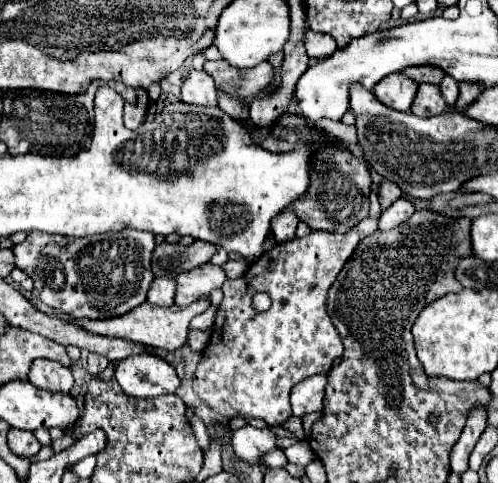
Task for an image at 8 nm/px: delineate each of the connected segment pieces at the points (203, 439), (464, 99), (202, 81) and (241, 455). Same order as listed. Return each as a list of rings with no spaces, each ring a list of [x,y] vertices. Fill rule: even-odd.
[[[193,414],[190,419],[190,425],[192,426],[200,448],[203,451],[207,450],[210,442],[210,437],[203,421],[196,414]]]
[[[460,84],[460,96],[458,96],[456,108],[466,108],[480,92],[482,92],[482,86],[478,84]]]
[[[192,70],[182,84],[182,102],[200,104],[200,106],[216,106],[216,88],[210,74],[204,70]]]
[[[244,426],[232,432],[230,444],[238,460],[246,462],[248,466],[262,464],[262,456],[270,450],[276,450],[276,436],[272,430],[260,430],[252,426]]]

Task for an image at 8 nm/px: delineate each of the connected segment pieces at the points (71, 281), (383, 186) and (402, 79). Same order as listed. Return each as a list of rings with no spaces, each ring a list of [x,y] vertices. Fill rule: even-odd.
[[[134,228],[124,232],[106,232],[106,236],[64,238],[44,232],[30,232],[28,238],[14,246],[16,268],[24,270],[40,294],[42,304],[72,318],[104,320],[130,312],[146,302],[146,292],[154,280],[152,252],[154,234]]]
[[[382,180],[380,182],[380,192],[378,192],[378,198],[380,198],[380,206],[386,210],[394,200],[398,200],[402,196],[402,190],[398,188],[398,184],[390,184],[390,180]]]
[[[394,72],[394,74],[382,78],[372,88],[372,92],[376,94],[376,98],[382,104],[386,104],[398,112],[410,110],[410,104],[414,102],[414,96],[416,96],[416,90],[418,90],[418,84],[414,84],[414,80],[410,80],[402,72]]]

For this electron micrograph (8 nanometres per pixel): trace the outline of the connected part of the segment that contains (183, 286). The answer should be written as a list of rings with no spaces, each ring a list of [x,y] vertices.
[[[204,264],[190,272],[182,272],[176,276],[176,306],[190,306],[194,300],[202,296],[210,296],[212,290],[222,288],[226,282],[226,272],[220,266]]]

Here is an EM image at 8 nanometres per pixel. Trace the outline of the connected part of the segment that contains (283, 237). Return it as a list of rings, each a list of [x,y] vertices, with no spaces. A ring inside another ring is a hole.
[[[284,210],[282,214],[278,214],[272,220],[272,232],[274,232],[276,240],[278,242],[292,240],[296,236],[296,224],[298,224],[298,218],[294,216],[292,210]]]

